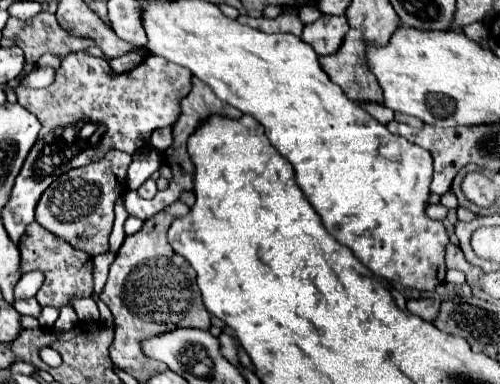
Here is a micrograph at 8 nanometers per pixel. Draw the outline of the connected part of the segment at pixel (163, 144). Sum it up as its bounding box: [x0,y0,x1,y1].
[151,127,173,151]

